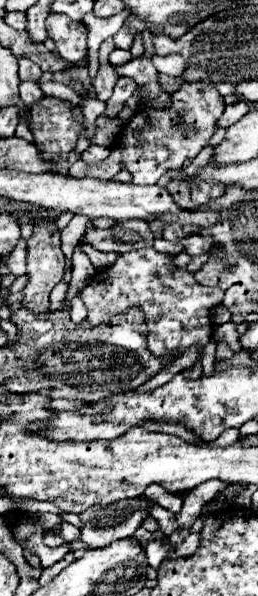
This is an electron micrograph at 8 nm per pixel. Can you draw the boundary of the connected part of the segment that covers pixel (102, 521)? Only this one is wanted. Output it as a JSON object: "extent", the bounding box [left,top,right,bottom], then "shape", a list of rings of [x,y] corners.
{"extent":[80,498,148,548],"shape":[[[138,498],[120,500],[120,502],[114,502],[114,504],[96,504],[96,506],[90,506],[88,510],[84,510],[80,514],[80,520],[84,524],[80,528],[80,540],[88,548],[104,548],[108,544],[114,544],[116,540],[132,536],[134,530],[140,526],[140,522],[144,520],[146,514],[148,514],[148,506],[142,500],[138,500]]]}

